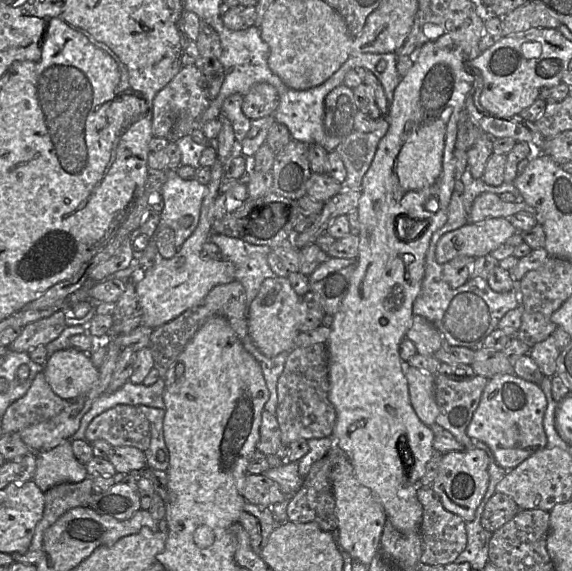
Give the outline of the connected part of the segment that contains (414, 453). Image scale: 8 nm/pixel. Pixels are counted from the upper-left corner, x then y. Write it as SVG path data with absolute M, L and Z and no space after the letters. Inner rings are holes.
M444 33L438 39L427 42L416 49L416 58L413 66L403 76L394 91L394 99L390 105L387 115L389 128L386 134L379 141L373 161L362 180L361 197L359 200L357 213L360 222L359 247L357 265L350 278L349 290L342 300L338 311L333 316L333 323L330 326L330 334L326 343L328 352L329 367L329 400L336 410L336 422L331 437L334 440L335 447L342 450L351 462L354 474L357 480L364 486L368 487L380 499L387 519L392 525L402 533L420 532L420 525L423 516L423 505L416 498L416 488L419 484L412 484L409 477L417 466L417 478L421 472L425 472L426 464L436 452L433 448L434 433L430 426L425 425L415 413L409 395L408 381L406 375L402 371L402 359L399 353L399 347L403 339L406 337L407 331L412 325L413 304L420 293L421 285L425 273L425 258L429 248L429 243L434 232L440 229L448 219L448 208L450 198L454 190L455 183L455 166L454 166L454 150L457 138L458 120L461 112L465 107L465 100L468 92L474 83L474 77L466 70L464 63L464 49L458 45L454 45L454 40L449 33ZM435 198L439 202L437 212L426 210L425 203L427 200ZM409 218L416 222L427 222L424 231L414 239L400 239L396 233L397 219ZM405 464L410 464L410 471L405 468Z

